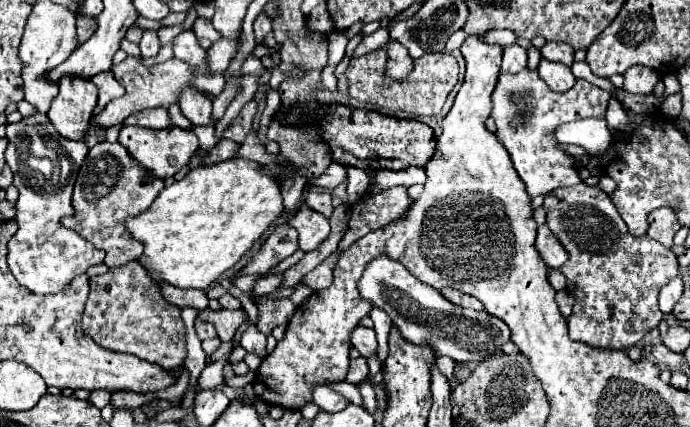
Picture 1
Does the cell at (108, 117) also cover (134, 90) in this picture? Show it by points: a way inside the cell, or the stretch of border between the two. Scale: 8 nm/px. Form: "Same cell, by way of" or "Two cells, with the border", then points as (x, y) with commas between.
Same cell, by way of (120, 103)

